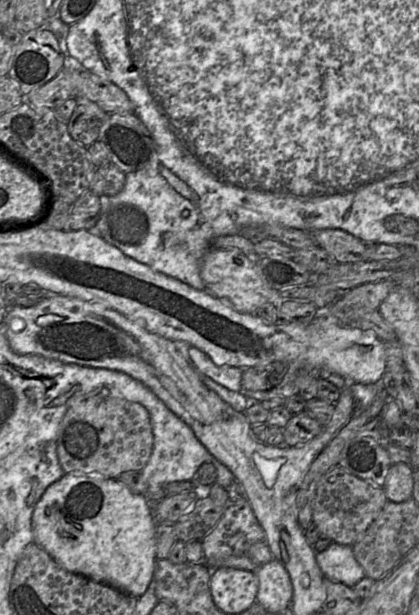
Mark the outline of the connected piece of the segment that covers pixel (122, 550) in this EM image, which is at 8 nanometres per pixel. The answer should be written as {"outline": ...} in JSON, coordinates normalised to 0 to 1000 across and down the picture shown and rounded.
{"outline":[[[153,771],[141,780],[124,785],[105,798],[103,805],[86,818],[76,836],[79,881],[107,894],[126,911],[150,925],[222,943],[234,948],[255,950],[305,967],[332,972],[351,959],[370,930],[370,859],[375,850],[368,846],[365,833],[356,813],[341,803],[313,798],[301,789],[284,784],[277,777],[248,774],[224,774],[203,771]]]}

